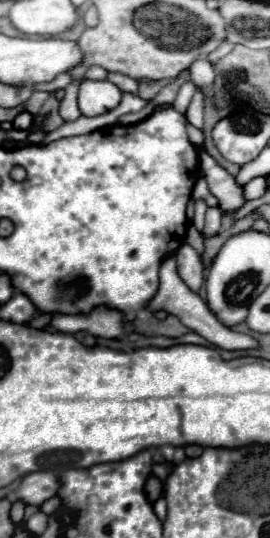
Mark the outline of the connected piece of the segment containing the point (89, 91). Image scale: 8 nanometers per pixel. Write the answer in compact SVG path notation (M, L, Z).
M84 80L80 84L80 96L78 96L78 106L84 116L100 116L120 104L122 90L108 82L94 82L94 80Z

